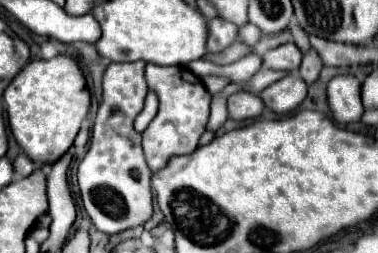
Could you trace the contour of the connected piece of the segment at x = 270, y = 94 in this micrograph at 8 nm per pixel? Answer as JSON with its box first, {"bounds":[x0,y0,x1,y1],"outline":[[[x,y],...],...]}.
{"bounds":[261,75,307,113],"outline":[[[287,75],[261,91],[263,103],[275,113],[289,113],[307,97],[307,83],[299,75]]]}

